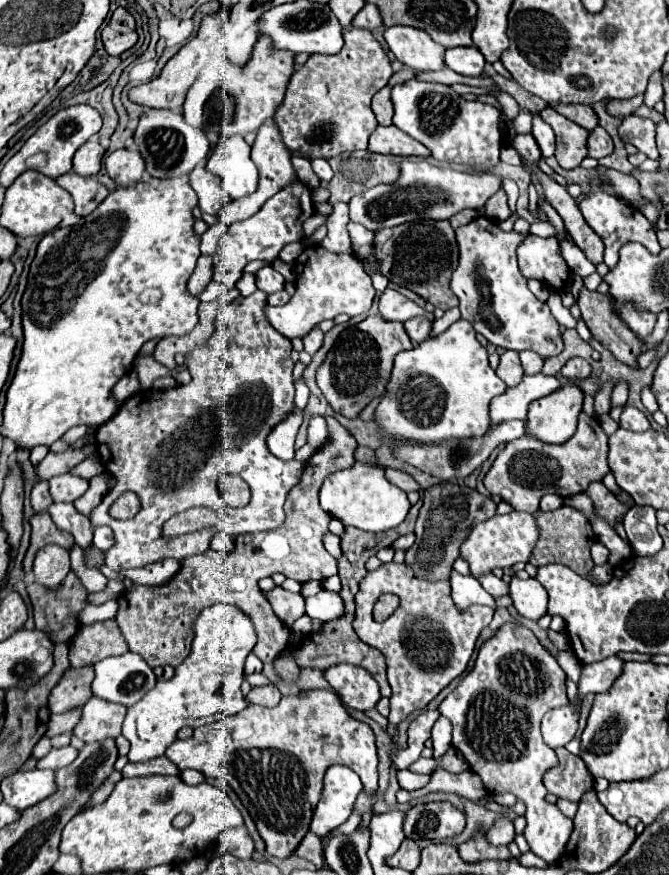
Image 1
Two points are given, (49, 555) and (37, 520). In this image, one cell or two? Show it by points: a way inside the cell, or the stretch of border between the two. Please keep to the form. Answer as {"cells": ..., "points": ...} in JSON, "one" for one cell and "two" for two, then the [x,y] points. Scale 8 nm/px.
{"cells":"two","points":[[30,573],[33,569],[33,564],[37,552],[43,546],[48,546],[49,544],[56,544],[57,546],[62,546],[63,548],[68,549]]}

